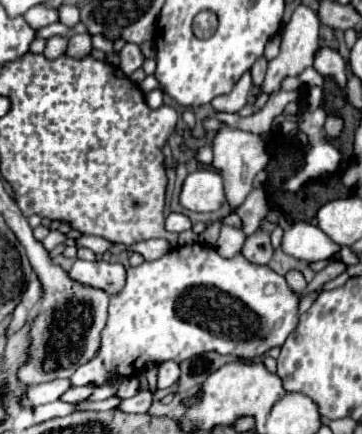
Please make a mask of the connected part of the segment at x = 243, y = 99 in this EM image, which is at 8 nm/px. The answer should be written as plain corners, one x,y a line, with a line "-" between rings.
245,73
245,75
235,83
233,91
231,91
231,93
227,93
227,95
215,97
215,99
211,101
211,107
213,107
215,111
237,113
239,109
243,109
243,107
245,107
245,103
247,103
247,93
249,93
251,85
253,85
251,75
249,75
249,73

